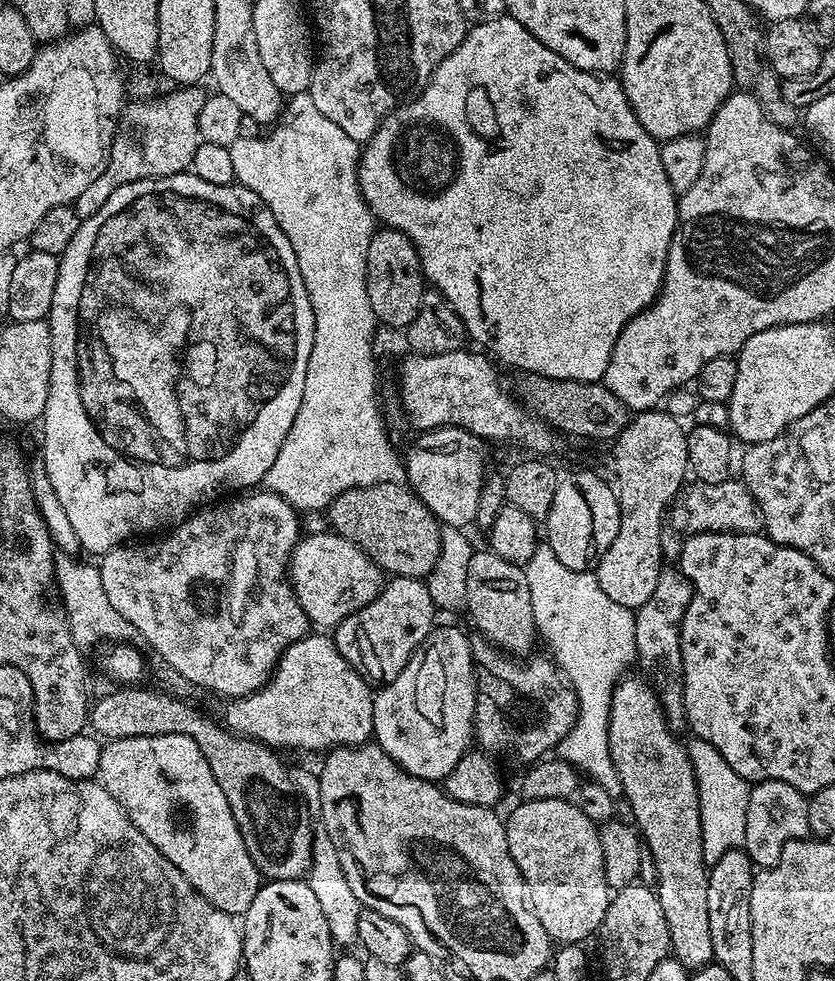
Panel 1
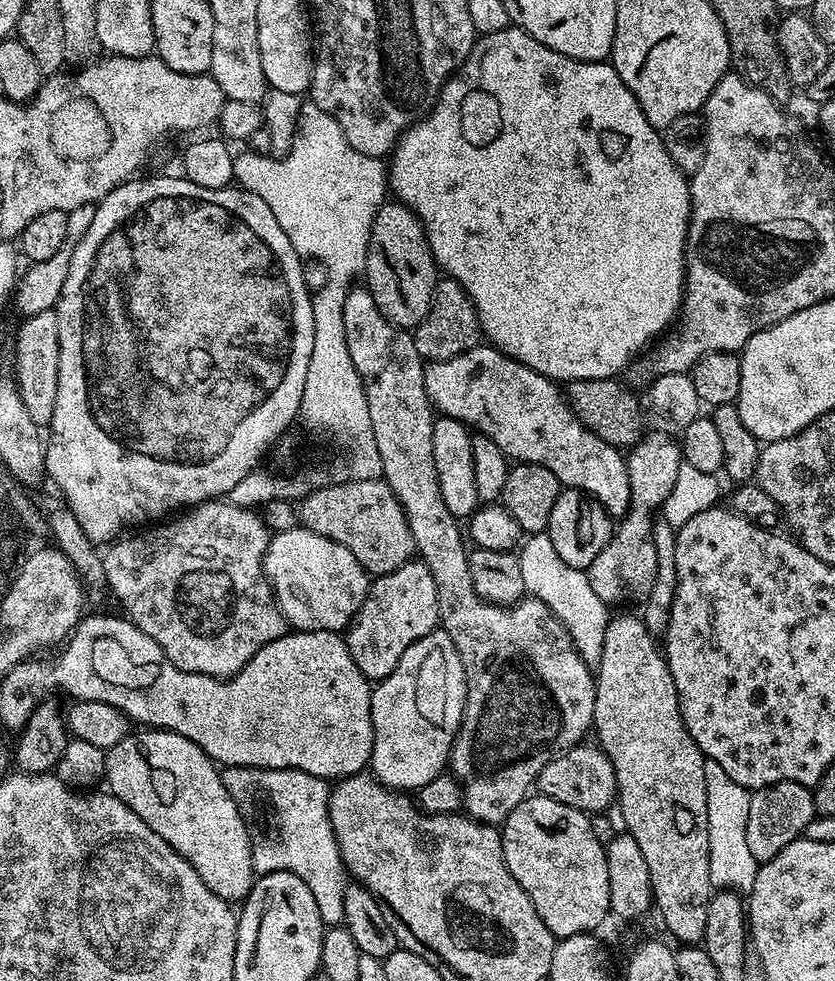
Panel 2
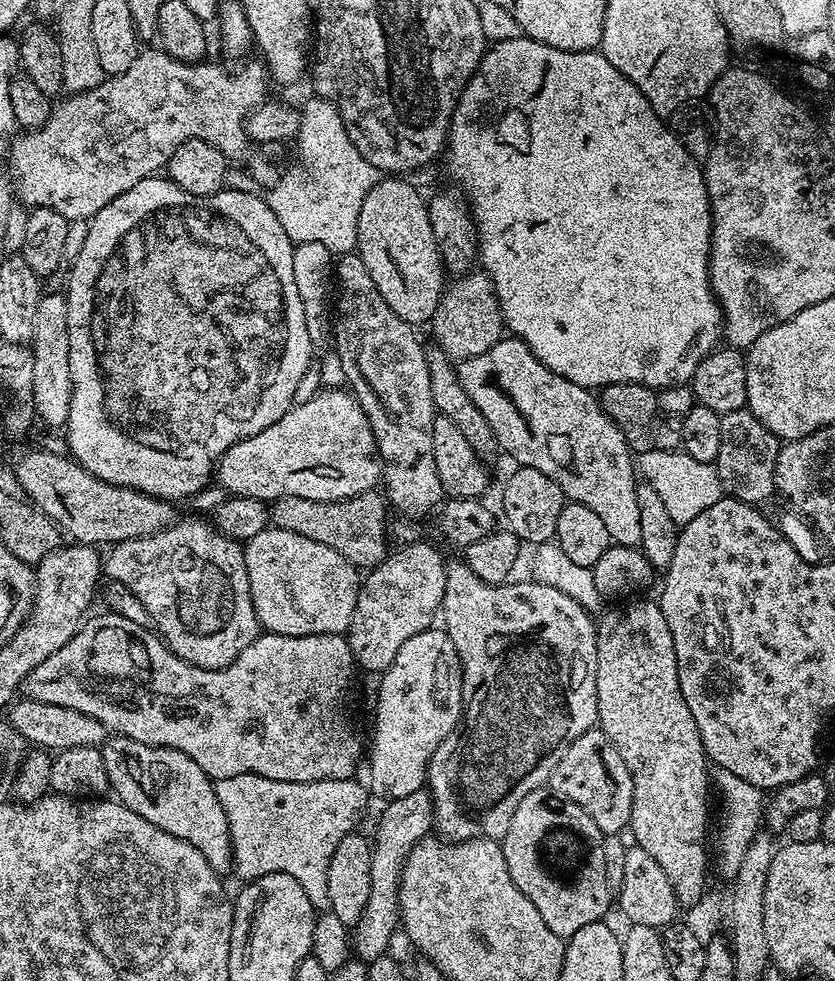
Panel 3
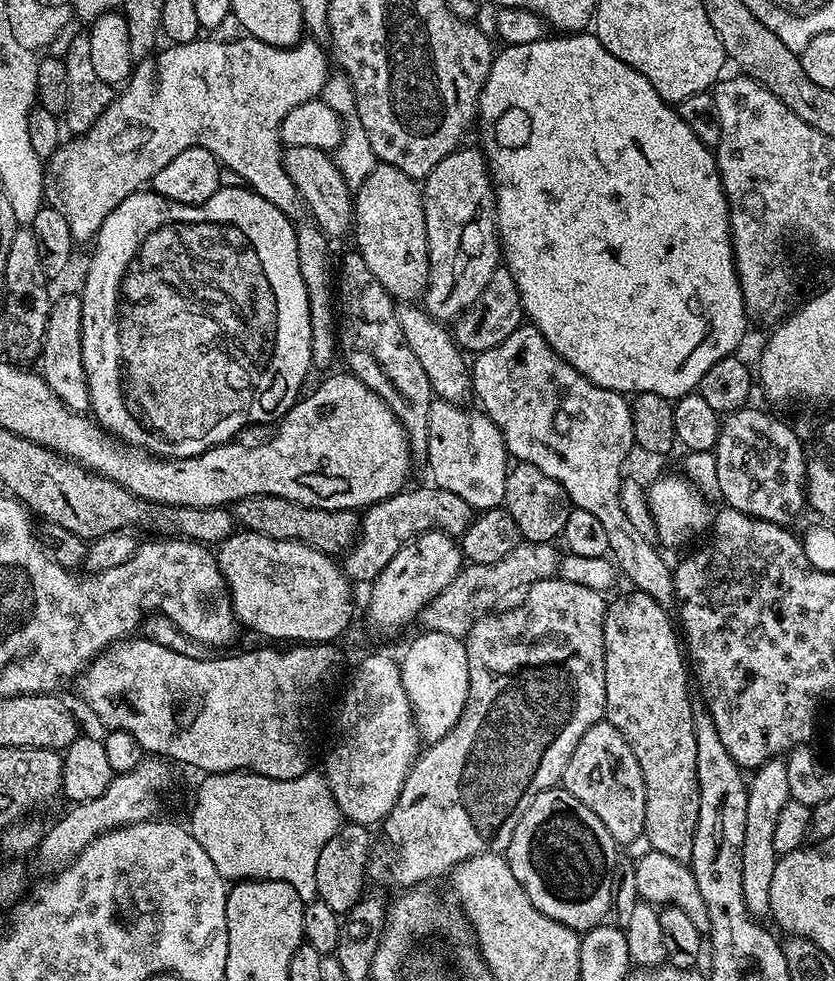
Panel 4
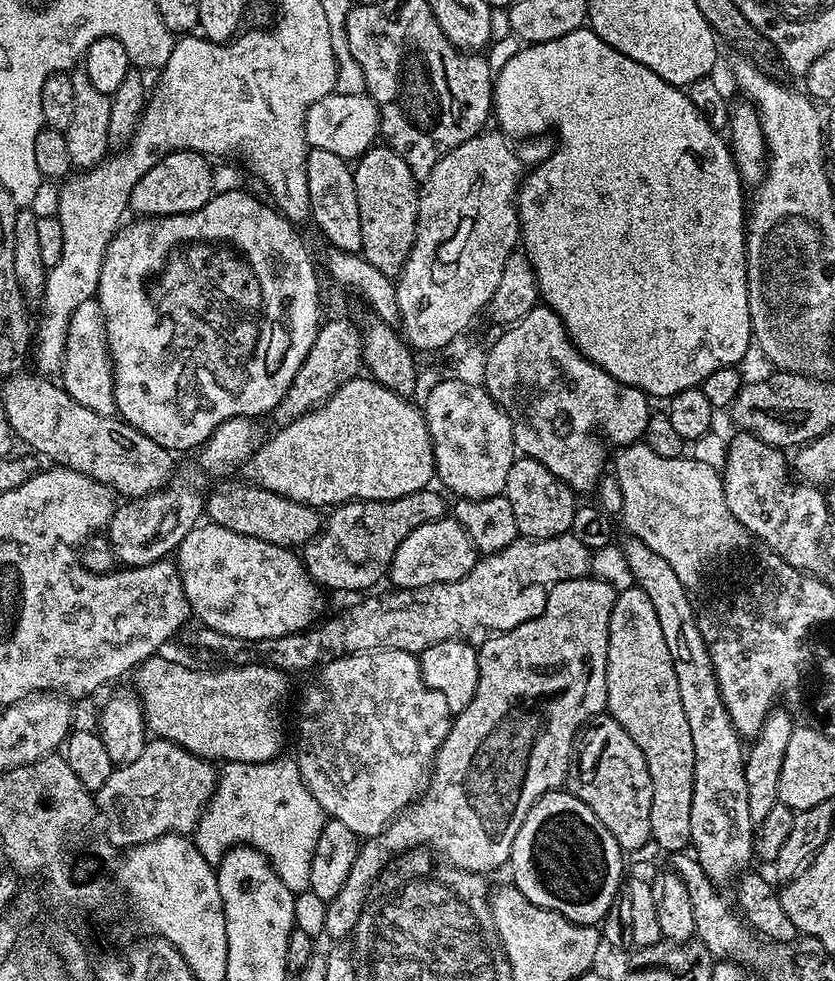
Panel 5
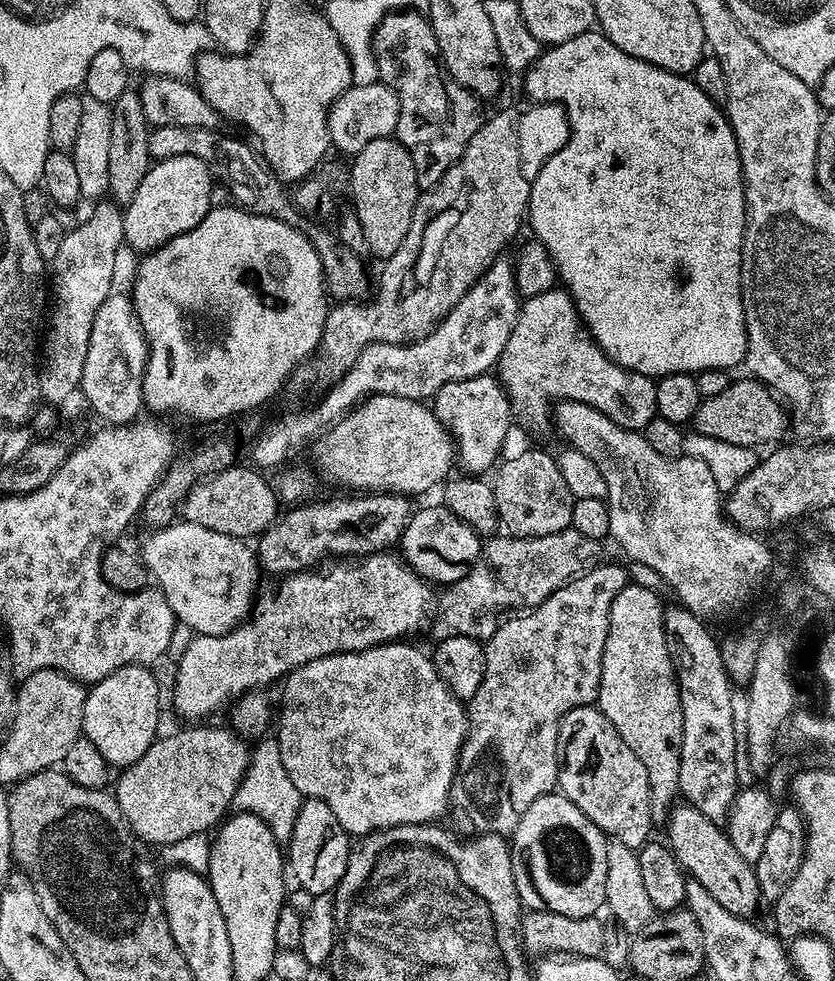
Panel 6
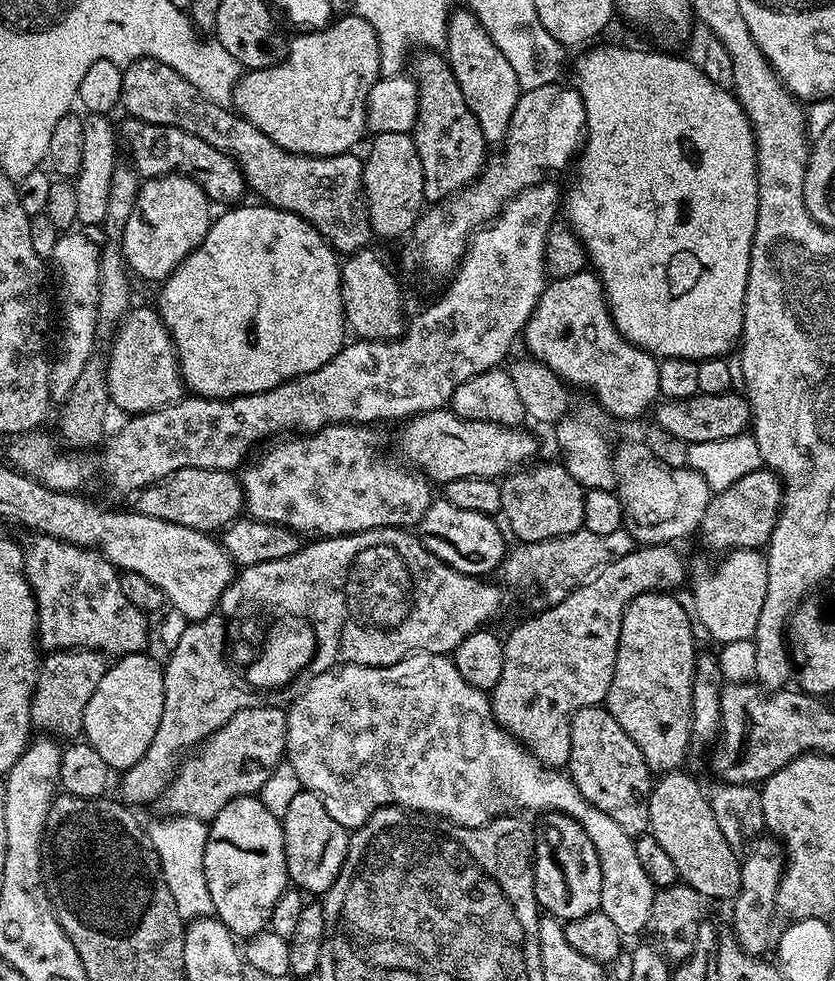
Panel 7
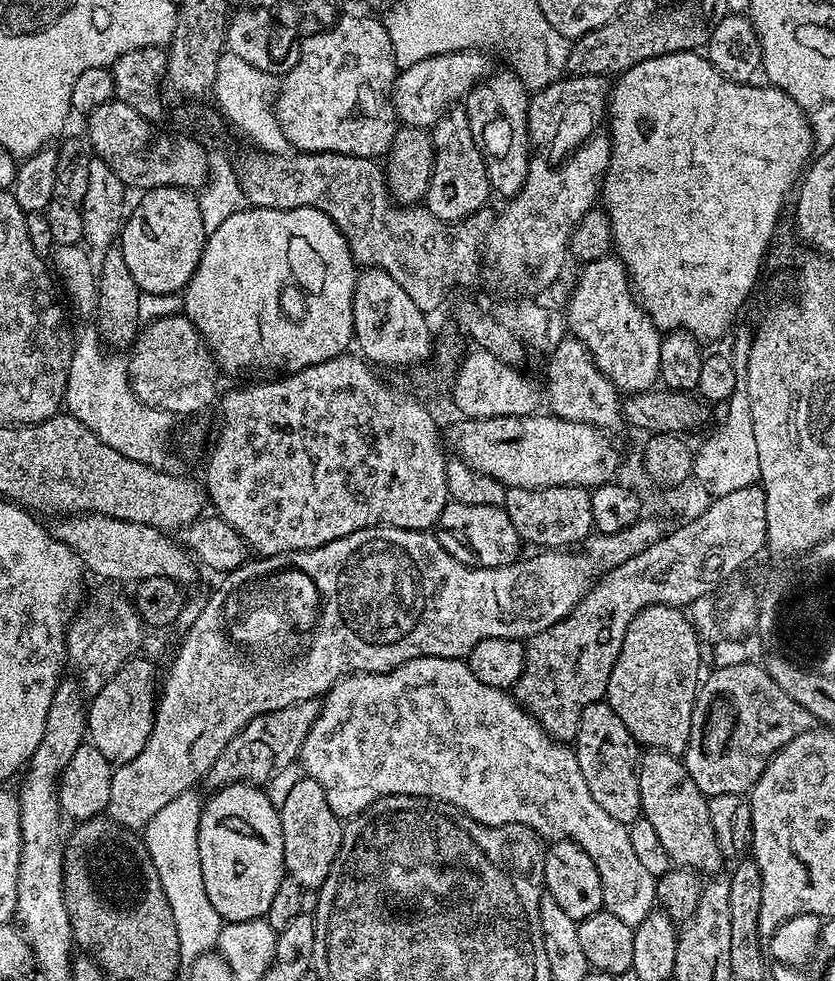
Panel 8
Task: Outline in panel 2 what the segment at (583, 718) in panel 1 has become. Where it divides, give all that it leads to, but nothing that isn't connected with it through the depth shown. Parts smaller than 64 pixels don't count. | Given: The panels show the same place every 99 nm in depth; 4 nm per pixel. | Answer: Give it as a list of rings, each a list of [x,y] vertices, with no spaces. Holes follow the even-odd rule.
[[[547,532],[529,535],[523,541],[518,555],[525,593],[541,600],[558,617],[570,634],[578,654],[589,666],[599,665],[602,644],[606,638],[606,628],[610,619],[610,608],[602,598],[594,594],[588,581],[587,571],[566,566],[566,562],[558,558],[558,550],[554,550],[554,542],[550,542]]]

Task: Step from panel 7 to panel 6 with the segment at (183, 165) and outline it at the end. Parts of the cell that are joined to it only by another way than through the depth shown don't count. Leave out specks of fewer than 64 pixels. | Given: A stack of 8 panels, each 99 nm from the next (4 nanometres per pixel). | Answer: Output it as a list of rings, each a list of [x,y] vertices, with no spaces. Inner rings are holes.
[[[162,126],[153,127],[148,134],[149,154],[153,161],[166,158],[189,156],[202,158],[212,171],[213,181],[218,182],[232,195],[231,203],[246,212],[253,212],[266,218],[274,218],[278,222],[286,222],[290,227],[297,228],[307,240],[318,250],[318,258],[324,271],[324,287],[336,302],[360,302],[368,292],[368,272],[360,261],[361,253],[344,245],[332,228],[323,228],[311,216],[305,216],[296,207],[290,192],[287,192],[272,169],[258,155],[251,143],[239,140],[236,136],[223,136],[220,130],[195,128],[194,126]]]

